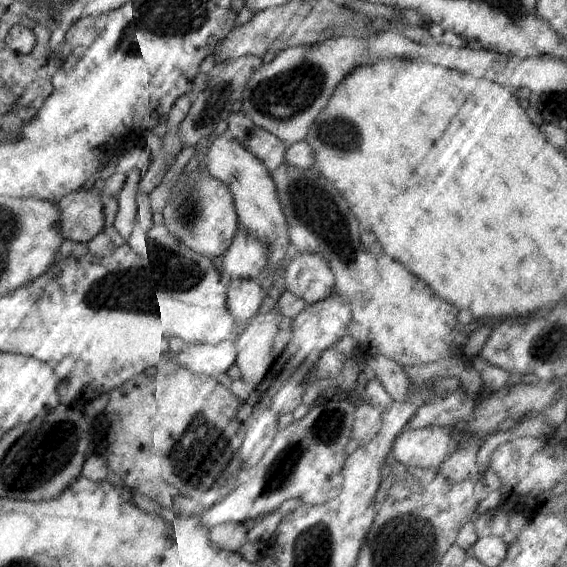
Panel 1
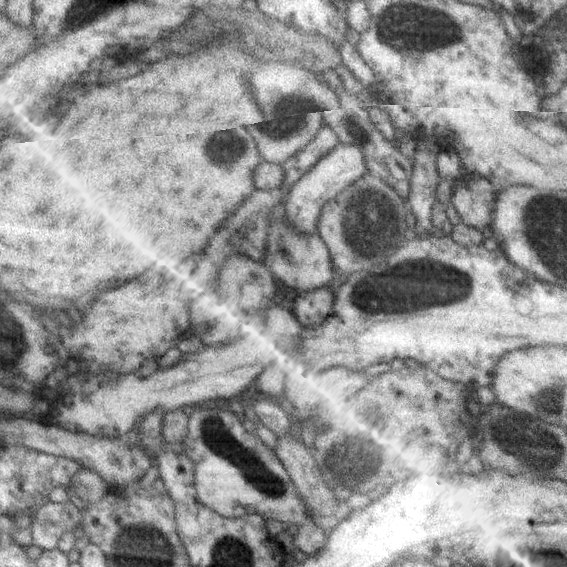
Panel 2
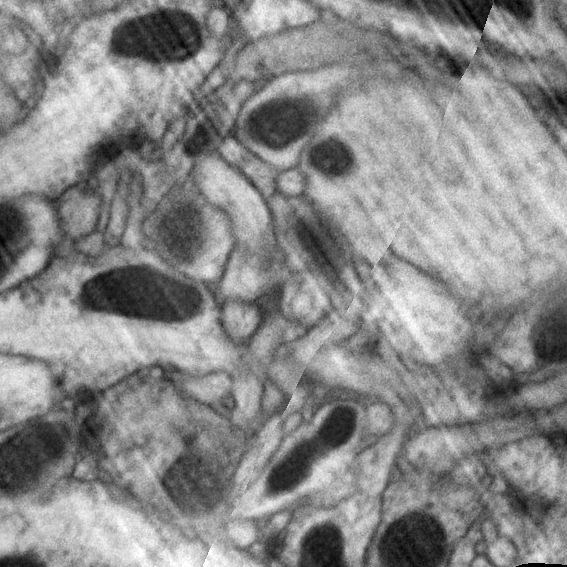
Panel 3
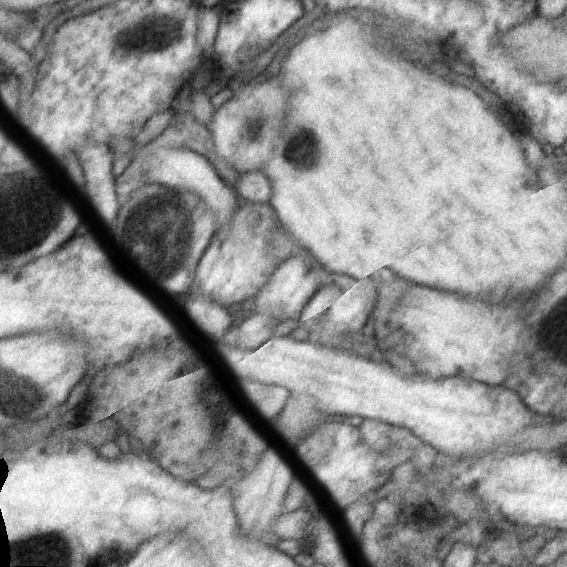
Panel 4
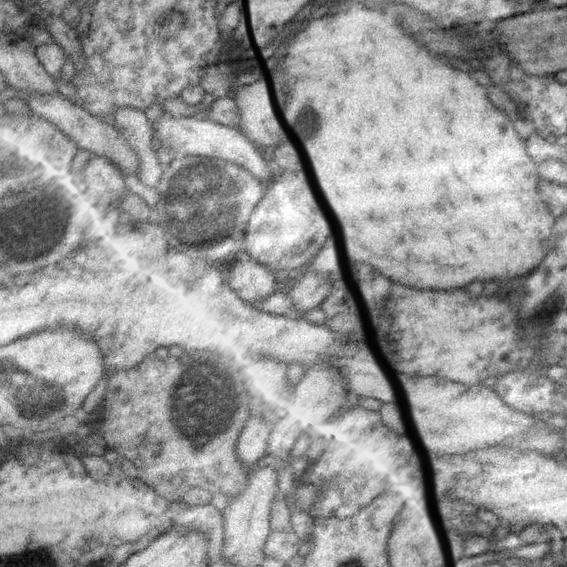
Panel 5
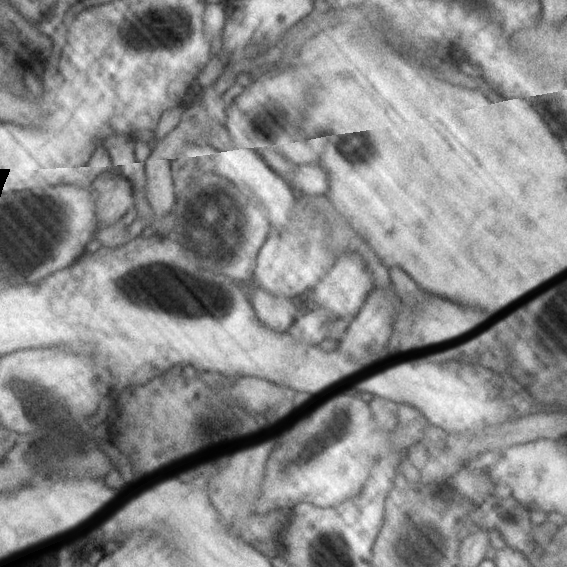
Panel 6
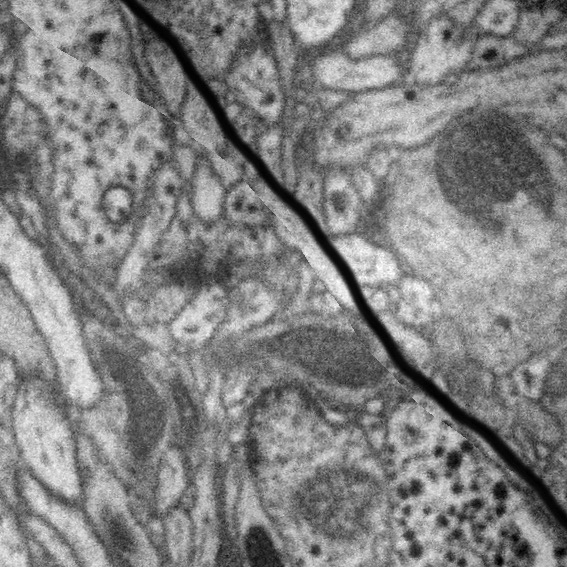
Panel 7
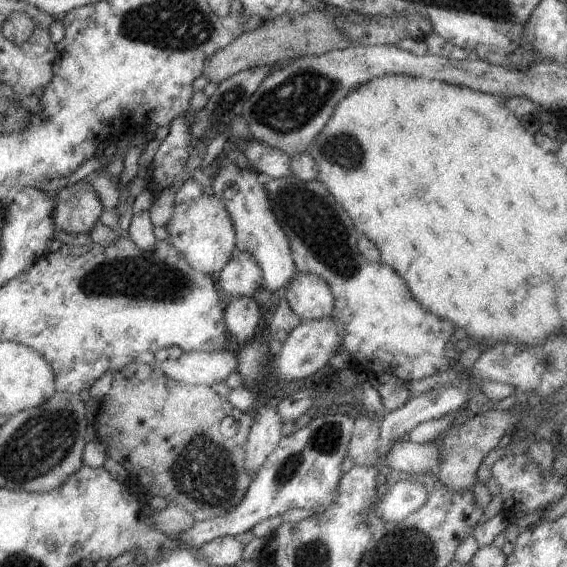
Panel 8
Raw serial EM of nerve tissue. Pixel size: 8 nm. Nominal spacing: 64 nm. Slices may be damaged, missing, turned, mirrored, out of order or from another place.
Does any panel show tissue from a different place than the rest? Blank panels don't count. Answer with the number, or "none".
7

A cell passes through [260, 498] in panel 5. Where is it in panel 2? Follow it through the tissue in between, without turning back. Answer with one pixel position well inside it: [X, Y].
[326, 512]

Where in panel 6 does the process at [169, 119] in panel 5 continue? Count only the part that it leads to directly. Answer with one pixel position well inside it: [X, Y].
[237, 163]

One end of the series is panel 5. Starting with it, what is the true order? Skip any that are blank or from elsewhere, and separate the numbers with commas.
5, 4, 6, 2, 3, 1, 8

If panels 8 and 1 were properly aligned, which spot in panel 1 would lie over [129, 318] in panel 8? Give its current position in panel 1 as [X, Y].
[130, 331]

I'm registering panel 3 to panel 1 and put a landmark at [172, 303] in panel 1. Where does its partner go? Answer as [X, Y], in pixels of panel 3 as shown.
[166, 330]

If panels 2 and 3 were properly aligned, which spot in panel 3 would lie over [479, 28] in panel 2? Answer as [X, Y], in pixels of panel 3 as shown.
[97, 37]

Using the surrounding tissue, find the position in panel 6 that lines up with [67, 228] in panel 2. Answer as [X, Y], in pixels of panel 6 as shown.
[506, 246]

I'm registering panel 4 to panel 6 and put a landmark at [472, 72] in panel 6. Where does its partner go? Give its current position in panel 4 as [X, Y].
[464, 71]

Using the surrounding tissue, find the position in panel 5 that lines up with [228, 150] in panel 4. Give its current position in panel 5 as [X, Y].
[263, 126]

